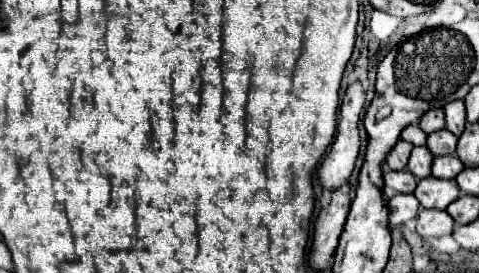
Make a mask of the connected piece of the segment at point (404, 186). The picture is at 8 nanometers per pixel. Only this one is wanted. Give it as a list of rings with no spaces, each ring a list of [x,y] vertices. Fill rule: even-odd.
[[[386,170],[384,172],[384,186],[390,186],[394,192],[398,192],[398,190],[416,190],[416,184],[418,184],[418,180],[408,170],[400,170],[400,172]]]

